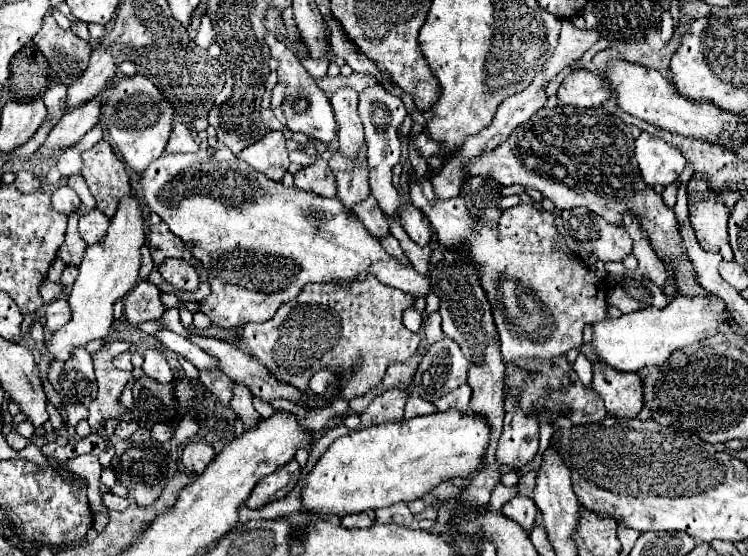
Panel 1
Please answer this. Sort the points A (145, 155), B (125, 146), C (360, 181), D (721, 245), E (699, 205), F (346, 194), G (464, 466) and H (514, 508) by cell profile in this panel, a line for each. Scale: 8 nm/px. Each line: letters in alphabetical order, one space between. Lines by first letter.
A B
C F
D E
G
H

